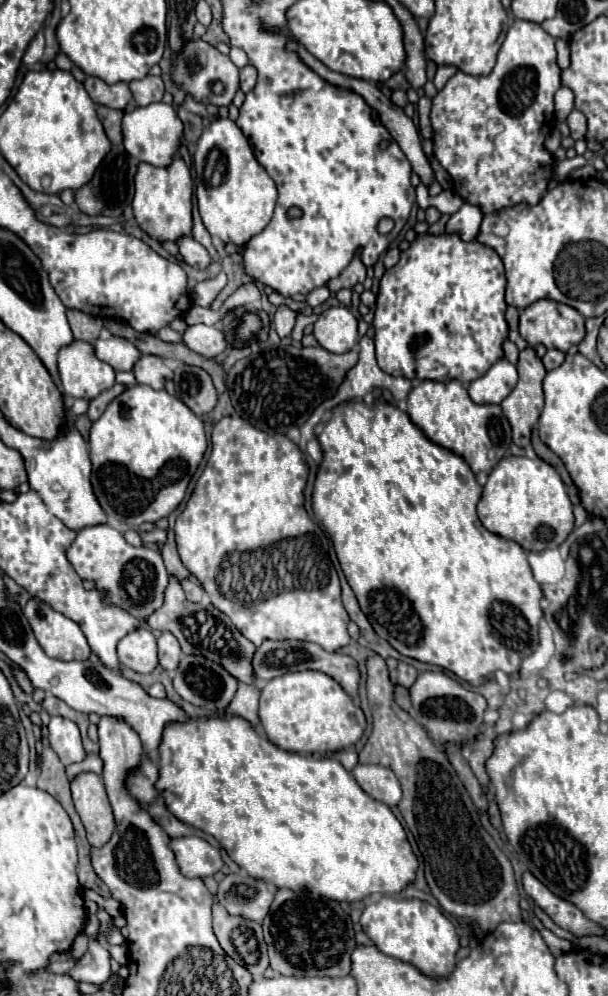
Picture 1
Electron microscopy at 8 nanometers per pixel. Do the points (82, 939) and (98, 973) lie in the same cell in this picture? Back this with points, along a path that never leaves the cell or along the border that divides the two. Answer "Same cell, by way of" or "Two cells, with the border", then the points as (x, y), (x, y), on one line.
Two cells, with the border (78, 959), (81, 959), (88, 952), (90, 941), (92, 941), (93, 938)

